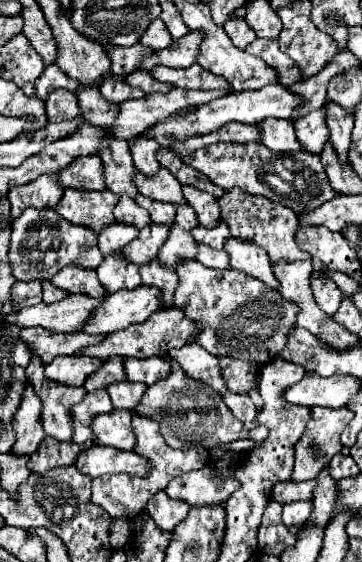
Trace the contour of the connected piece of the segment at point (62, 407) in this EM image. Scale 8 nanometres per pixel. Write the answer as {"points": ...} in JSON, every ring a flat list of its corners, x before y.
{"points":[[34,355,26,367,26,377,42,401,42,423,46,433,58,441,70,441,74,433,72,407,84,399,86,389,46,379,44,363,38,355]]}

